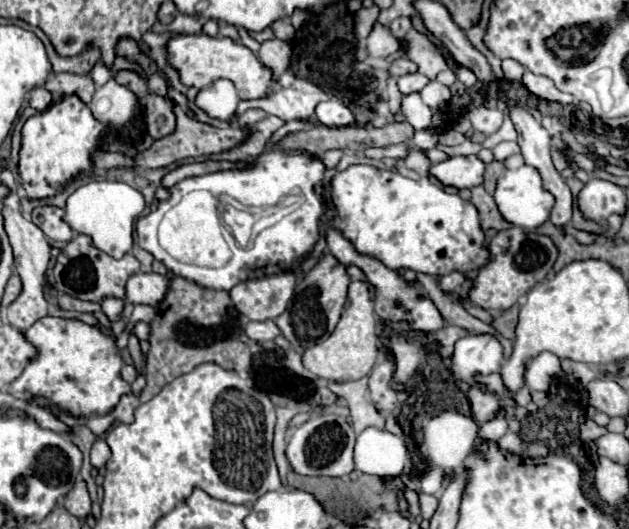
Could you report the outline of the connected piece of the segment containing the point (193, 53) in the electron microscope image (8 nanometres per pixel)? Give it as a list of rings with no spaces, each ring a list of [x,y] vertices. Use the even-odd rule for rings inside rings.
[[[176,33],[166,43],[168,63],[178,71],[180,81],[186,87],[204,89],[212,85],[216,79],[230,79],[238,91],[240,99],[258,99],[270,93],[270,87],[276,85],[272,81],[272,71],[260,63],[260,59],[244,45],[234,43],[226,37],[208,37],[204,33],[188,35]]]

